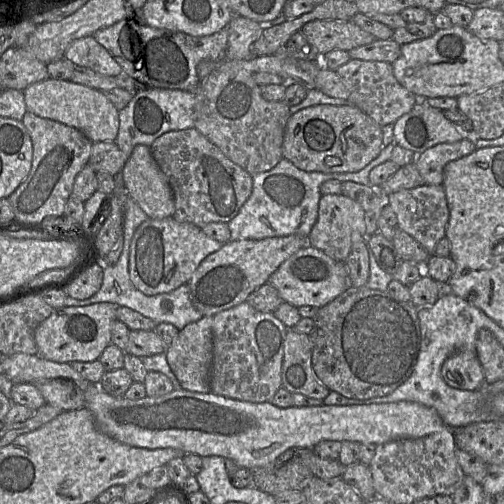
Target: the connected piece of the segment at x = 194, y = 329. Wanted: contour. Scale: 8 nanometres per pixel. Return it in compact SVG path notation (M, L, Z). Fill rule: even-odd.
M203 316L198 321L189 323L179 330L178 335L165 351L167 362L182 389L198 393L211 392L212 321L213 316Z

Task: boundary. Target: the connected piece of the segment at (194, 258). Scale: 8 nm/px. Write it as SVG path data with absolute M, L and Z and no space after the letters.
M173 217L170 218L163 218L163 219L150 219L148 218L145 220L135 231L134 236L132 238L130 244L130 253L129 253L129 262L128 262L128 270L129 270L129 277L130 281L133 286L143 293L146 296L155 296L158 294L169 293L174 291L175 289L179 288L181 285L186 284L191 279L193 273L196 271L200 263L210 254L219 250L222 245L225 243L220 243L214 239L209 238L207 235L204 234L201 227L198 227L189 222L180 222L175 220Z

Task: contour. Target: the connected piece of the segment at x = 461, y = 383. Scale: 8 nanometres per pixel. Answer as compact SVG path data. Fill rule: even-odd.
M460 351L448 357L441 367L444 382L455 389L474 391L484 384L484 373L476 352Z

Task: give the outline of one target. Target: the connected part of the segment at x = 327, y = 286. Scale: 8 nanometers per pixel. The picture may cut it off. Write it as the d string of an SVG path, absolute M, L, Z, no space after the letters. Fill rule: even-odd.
M309 244L285 260L271 275L268 283L276 288L283 302L296 308L301 306L321 308L350 285L345 262L334 260Z

